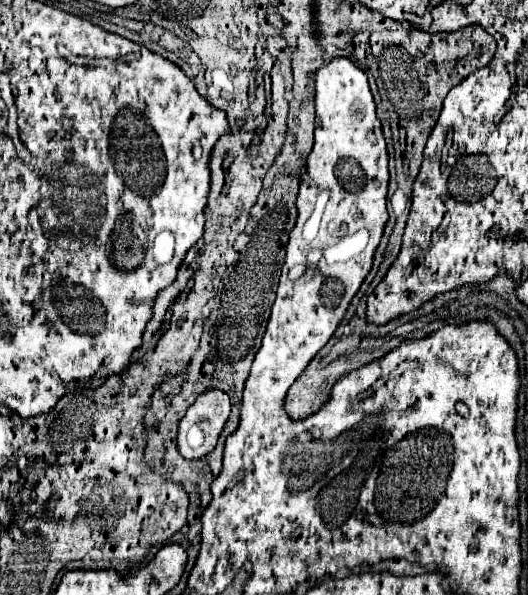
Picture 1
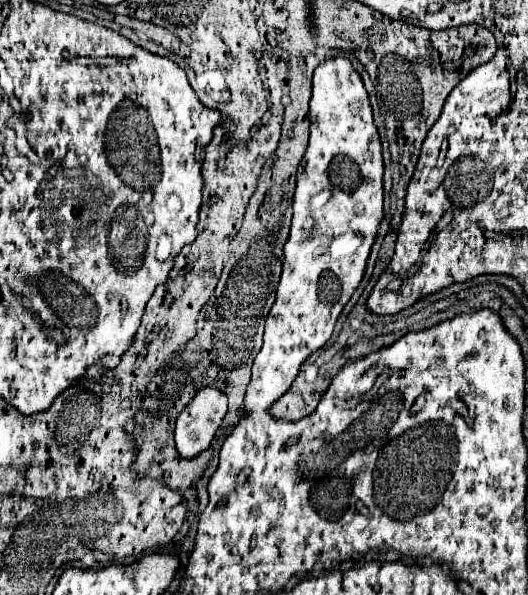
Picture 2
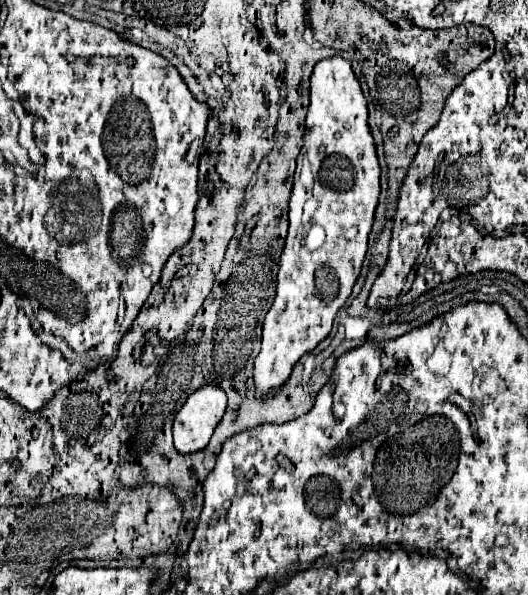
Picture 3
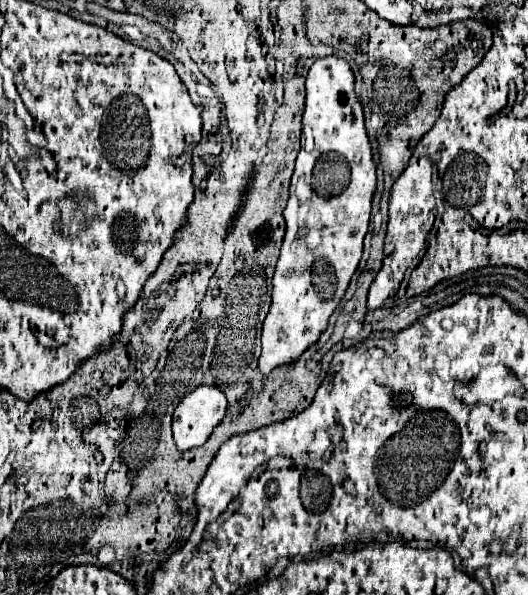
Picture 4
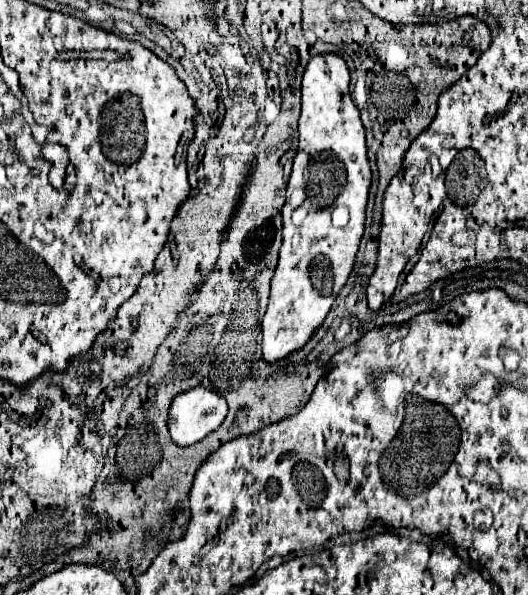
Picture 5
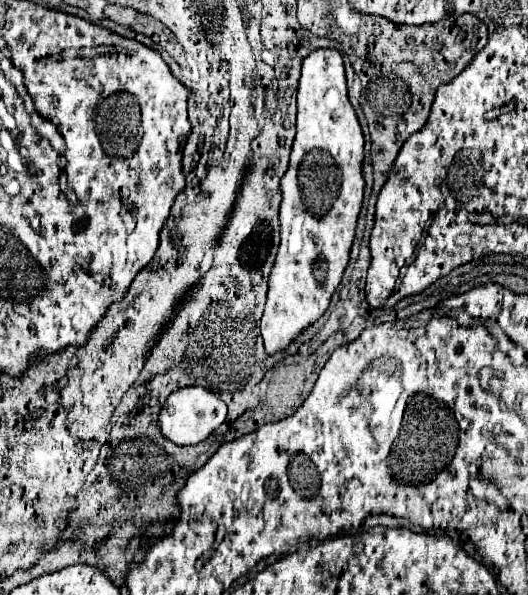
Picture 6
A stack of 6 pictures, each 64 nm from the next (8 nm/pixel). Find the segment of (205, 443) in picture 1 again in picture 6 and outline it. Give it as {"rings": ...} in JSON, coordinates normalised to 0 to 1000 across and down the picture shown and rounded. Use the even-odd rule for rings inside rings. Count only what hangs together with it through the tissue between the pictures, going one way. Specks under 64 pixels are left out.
{"rings":[[[364,649],[364,652],[345,652],[333,655],[318,666],[307,692],[303,692],[303,723],[307,729],[326,739],[337,750],[367,750],[383,739],[390,739],[424,706],[428,706],[428,679],[398,655],[383,649]]]}

